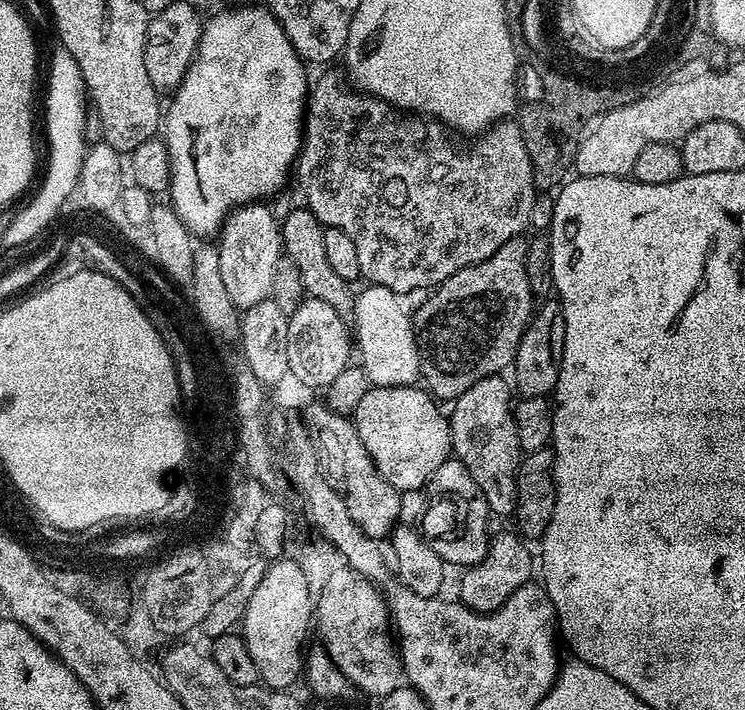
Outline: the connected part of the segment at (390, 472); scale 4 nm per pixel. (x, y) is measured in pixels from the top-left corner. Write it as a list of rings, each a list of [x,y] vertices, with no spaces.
[[[406,385],[393,388],[369,387],[366,394],[362,394],[362,402],[358,402],[354,413],[354,423],[358,430],[358,438],[362,440],[362,446],[370,454],[374,466],[394,486],[397,492],[407,494],[416,492],[427,485],[428,479],[442,466],[444,460],[449,459],[452,452],[451,430],[449,417],[440,413],[441,405],[423,387]]]

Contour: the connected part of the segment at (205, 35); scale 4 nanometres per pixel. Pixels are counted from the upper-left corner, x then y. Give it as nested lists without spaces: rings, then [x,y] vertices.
[[[267,7],[260,8],[232,8],[229,12],[220,12],[212,21],[204,24],[204,29],[198,42],[196,57],[186,70],[182,82],[171,93],[172,101],[167,101],[166,111],[162,116],[162,139],[168,148],[170,158],[170,180],[168,192],[170,203],[180,221],[185,224],[189,232],[196,238],[212,238],[223,229],[224,221],[233,208],[240,208],[244,204],[254,204],[267,201],[293,175],[294,165],[300,155],[300,148],[304,136],[305,103],[310,89],[310,77],[304,73],[305,61],[300,59],[294,50],[290,38],[286,38],[286,30],[272,17]]]

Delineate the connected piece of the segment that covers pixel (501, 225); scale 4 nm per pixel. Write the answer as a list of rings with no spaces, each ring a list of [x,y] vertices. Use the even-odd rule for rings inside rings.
[[[362,93],[362,100],[366,100],[366,102],[374,100],[376,108],[382,108],[382,116],[376,116],[374,126],[370,124],[356,132],[350,130],[344,134],[344,136],[348,136],[348,134],[354,136],[354,140],[350,136],[350,146],[354,142],[356,150],[350,150],[350,152],[356,152],[356,156],[334,156],[336,164],[320,166],[320,168],[336,168],[336,182],[324,180],[322,184],[326,184],[328,192],[330,190],[334,192],[334,188],[336,188],[336,228],[343,230],[354,241],[354,247],[358,253],[360,275],[369,285],[377,284],[397,294],[416,292],[419,288],[431,290],[446,278],[453,276],[460,268],[490,258],[494,254],[494,250],[498,250],[498,246],[510,242],[515,236],[521,235],[525,231],[523,228],[527,226],[528,219],[532,216],[532,207],[536,204],[536,176],[532,173],[532,168],[534,169],[533,153],[528,150],[526,142],[523,140],[523,130],[520,129],[519,123],[515,119],[509,118],[493,124],[485,132],[479,133],[473,139],[476,140],[473,144],[452,144],[451,138],[448,137],[449,129],[439,120],[425,118],[420,114],[391,114],[389,105],[375,96],[369,96],[368,93]]]

